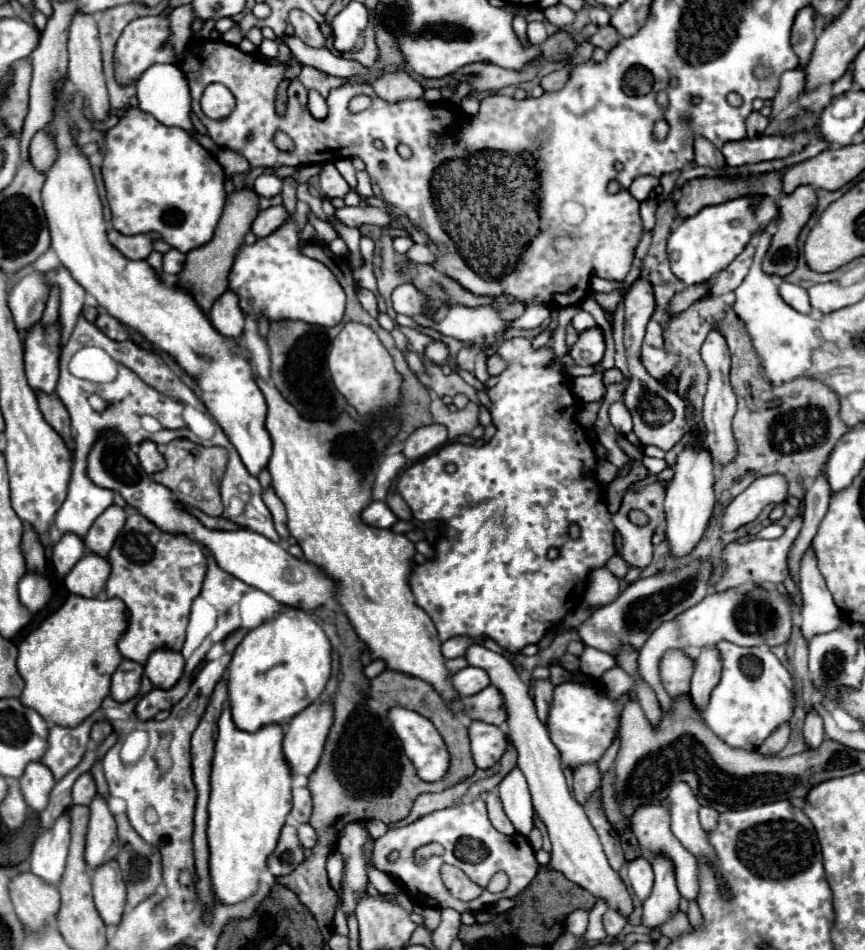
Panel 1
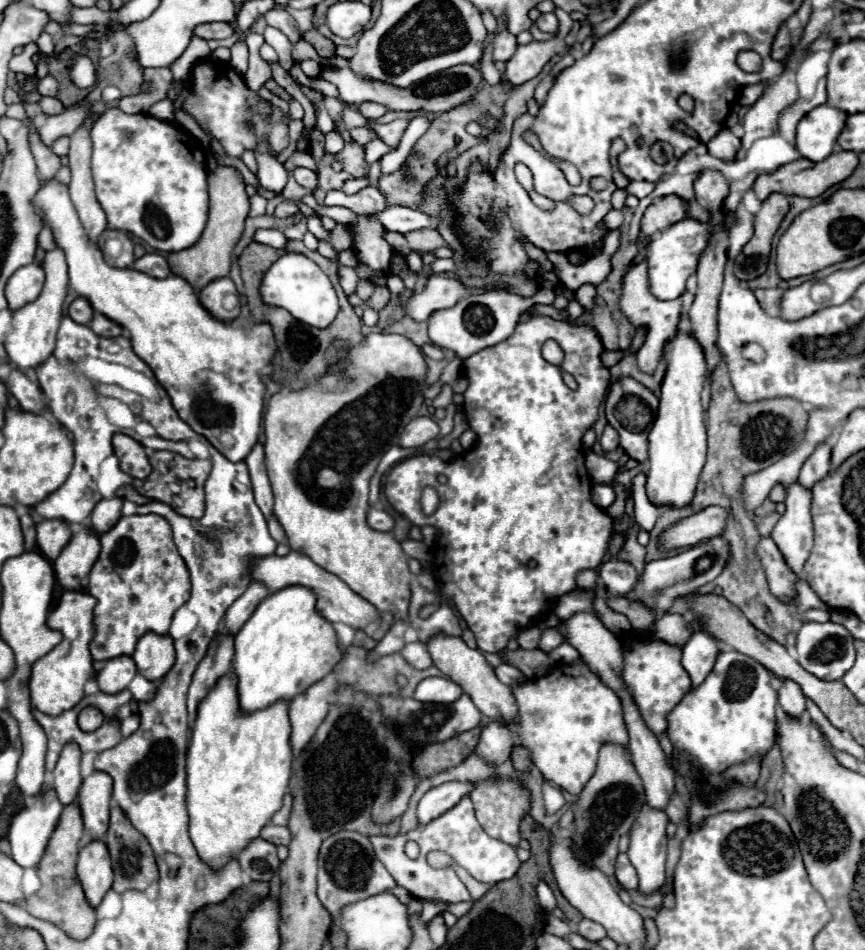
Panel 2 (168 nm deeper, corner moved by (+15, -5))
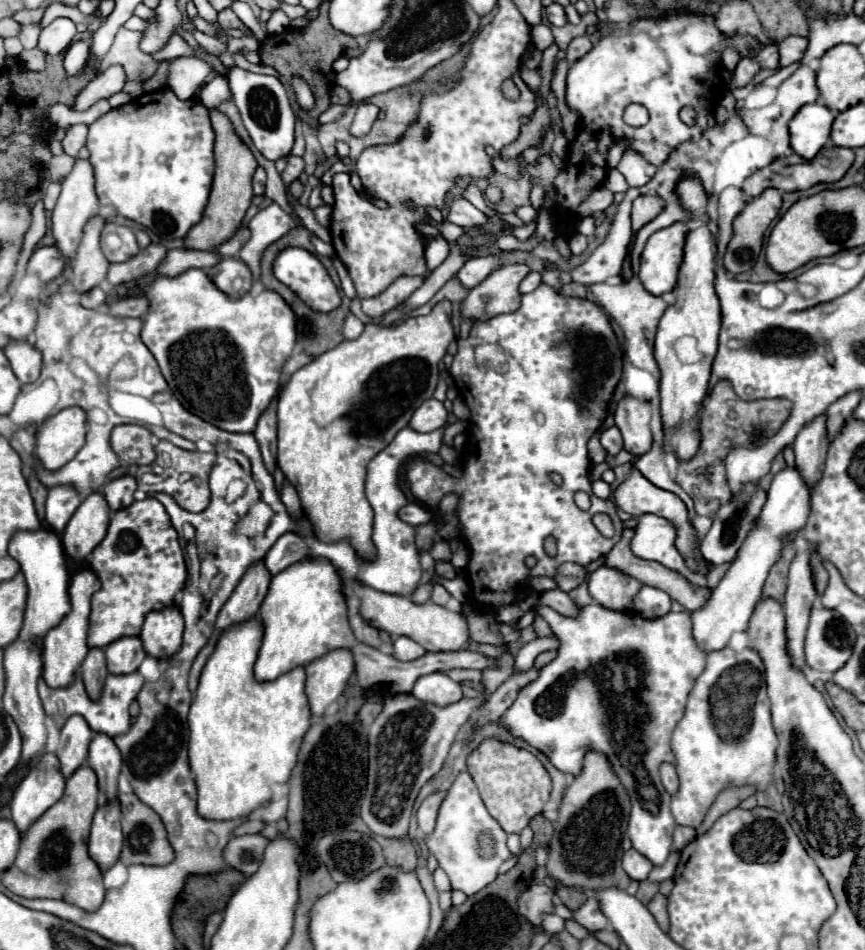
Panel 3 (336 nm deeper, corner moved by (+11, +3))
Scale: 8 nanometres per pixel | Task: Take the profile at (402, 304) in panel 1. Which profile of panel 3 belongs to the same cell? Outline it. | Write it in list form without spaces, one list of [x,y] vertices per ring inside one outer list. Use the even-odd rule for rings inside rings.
[[[486,254],[486,256],[478,256],[478,258],[470,258],[458,272],[456,278],[462,282],[464,288],[472,290],[474,286],[478,286],[490,272],[494,272],[498,268],[498,258],[494,254]]]

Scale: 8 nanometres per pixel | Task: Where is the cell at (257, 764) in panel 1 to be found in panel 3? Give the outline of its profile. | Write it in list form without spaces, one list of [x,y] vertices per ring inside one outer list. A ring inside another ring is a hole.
[[[254,616],[248,622],[236,624],[232,628],[228,628],[226,632],[220,634],[220,640],[212,652],[212,656],[208,658],[206,666],[202,668],[202,676],[200,676],[200,684],[196,690],[196,698],[190,706],[190,714],[188,714],[188,730],[190,730],[190,742],[188,742],[188,762],[190,762],[190,770],[194,774],[196,780],[196,788],[198,788],[198,814],[206,820],[236,820],[236,818],[246,818],[250,816],[256,808],[264,806],[266,802],[270,802],[272,798],[272,788],[274,784],[286,784],[290,780],[290,772],[296,766],[296,756],[298,756],[298,748],[302,744],[304,732],[310,728],[310,710],[308,710],[308,698],[304,694],[304,668],[296,668],[288,674],[282,674],[278,680],[274,682],[256,682],[254,680],[254,672],[252,666],[256,662],[256,654],[260,648],[260,640],[262,640],[262,624],[260,620]]]

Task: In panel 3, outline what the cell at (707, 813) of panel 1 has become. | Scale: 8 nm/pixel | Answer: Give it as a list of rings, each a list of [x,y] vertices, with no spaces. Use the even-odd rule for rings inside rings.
[[[662,764],[660,766],[660,778],[662,778],[662,784],[664,784],[668,794],[678,792],[678,774],[676,774],[676,768],[672,764]]]

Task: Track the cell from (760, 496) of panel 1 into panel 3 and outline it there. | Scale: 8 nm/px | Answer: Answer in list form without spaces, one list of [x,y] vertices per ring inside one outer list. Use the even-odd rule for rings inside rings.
[[[642,514],[638,526],[634,528],[632,552],[640,558],[654,560],[684,574],[690,582],[700,587],[708,587],[706,576],[690,572],[682,554],[676,548],[676,526],[670,520],[664,520],[654,514]]]

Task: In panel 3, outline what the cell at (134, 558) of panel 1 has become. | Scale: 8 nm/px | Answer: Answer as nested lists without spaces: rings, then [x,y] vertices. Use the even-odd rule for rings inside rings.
[[[146,498],[114,512],[106,538],[90,554],[88,562],[90,570],[102,582],[102,588],[92,596],[90,648],[106,648],[124,636],[138,636],[146,614],[172,606],[176,592],[184,588],[186,580],[178,534],[166,508],[156,498]]]

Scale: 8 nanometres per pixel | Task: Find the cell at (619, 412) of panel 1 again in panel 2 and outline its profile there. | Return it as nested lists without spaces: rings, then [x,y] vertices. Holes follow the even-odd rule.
[[[612,426],[604,428],[604,434],[600,438],[600,446],[604,452],[612,452],[618,448],[618,432]]]

